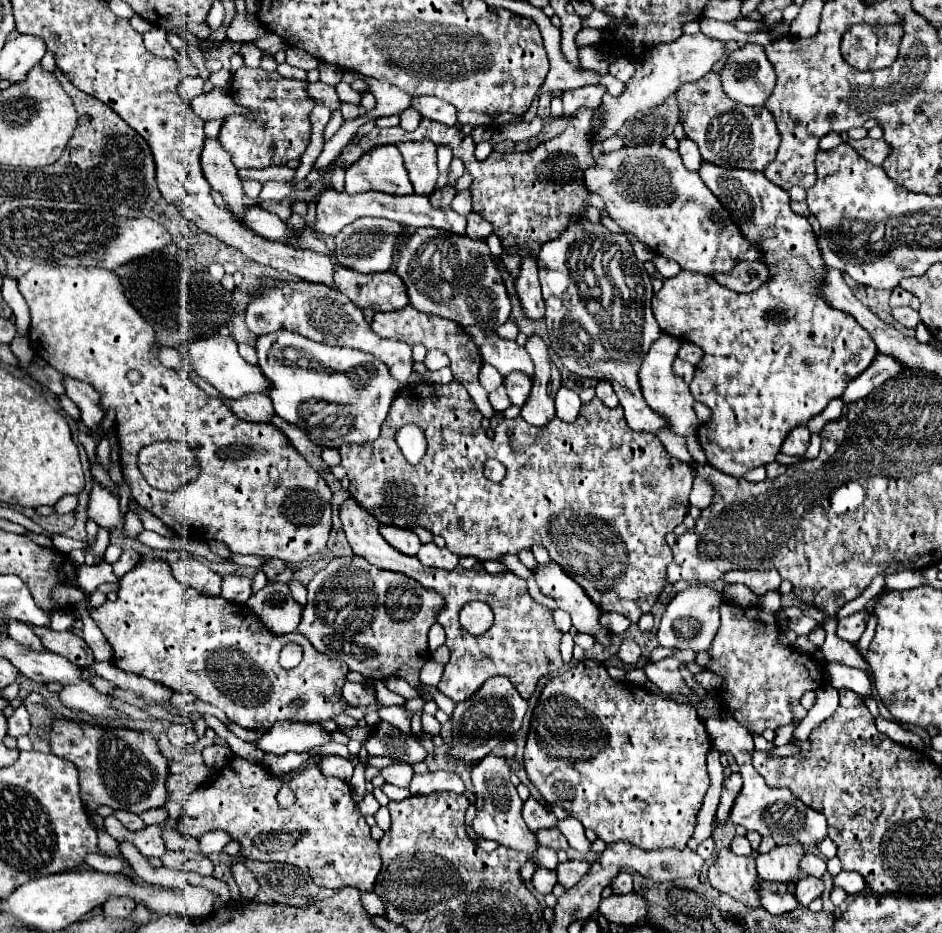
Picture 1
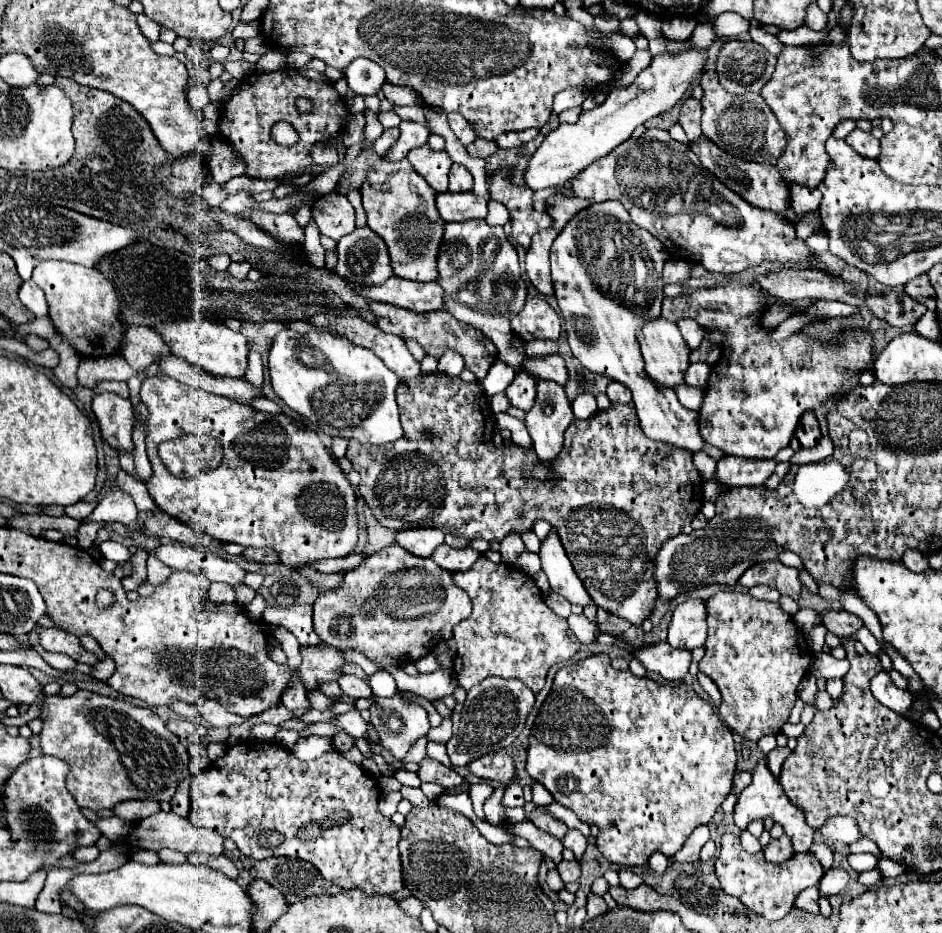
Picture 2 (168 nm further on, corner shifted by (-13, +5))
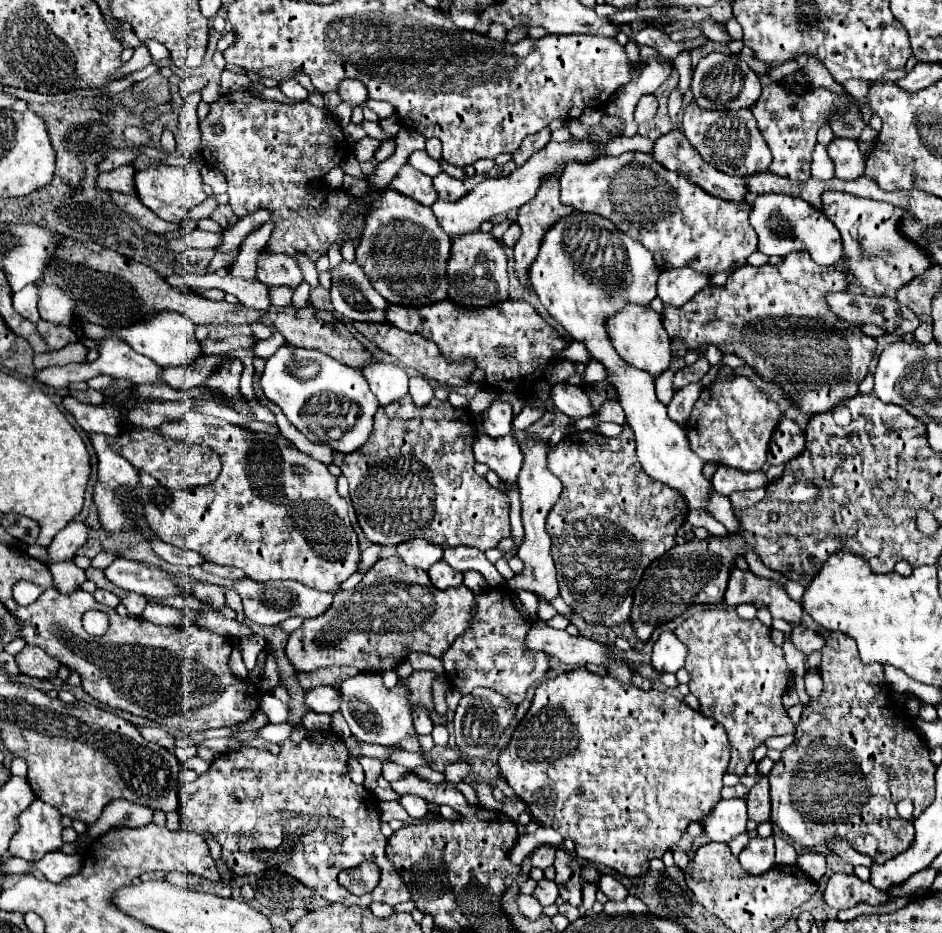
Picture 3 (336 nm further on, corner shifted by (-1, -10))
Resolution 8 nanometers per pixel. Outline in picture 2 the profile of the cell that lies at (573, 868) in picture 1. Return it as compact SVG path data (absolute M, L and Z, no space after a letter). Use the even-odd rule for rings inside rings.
M561 861L557 863L557 871L565 883L573 883L573 881L579 881L581 865L577 861Z

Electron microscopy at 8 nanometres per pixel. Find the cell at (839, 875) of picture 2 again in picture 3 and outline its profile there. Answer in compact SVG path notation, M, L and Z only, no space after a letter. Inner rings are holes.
M833 874L827 882L827 888L823 892L823 900L827 906L835 910L845 910L855 906L857 902L867 902L871 906L879 906L891 901L895 896L886 892L877 892L877 888L871 882L861 882L857 876L847 874Z

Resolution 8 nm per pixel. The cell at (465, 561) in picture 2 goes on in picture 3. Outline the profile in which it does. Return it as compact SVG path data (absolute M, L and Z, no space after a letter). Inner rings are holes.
M439 560L437 564L433 564L429 570L427 570L431 582L435 588L439 590L445 590L445 588L453 588L453 586L459 586L463 582L463 574L453 570L447 562Z

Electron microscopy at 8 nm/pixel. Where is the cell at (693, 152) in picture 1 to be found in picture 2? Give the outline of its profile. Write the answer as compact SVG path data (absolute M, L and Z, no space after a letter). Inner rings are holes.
M689 97L683 101L681 105L681 111L679 111L679 125L683 127L683 131L687 133L689 141L695 141L699 139L703 133L701 133L701 127L699 127L699 119L701 119L701 105L699 105L699 99L695 97Z

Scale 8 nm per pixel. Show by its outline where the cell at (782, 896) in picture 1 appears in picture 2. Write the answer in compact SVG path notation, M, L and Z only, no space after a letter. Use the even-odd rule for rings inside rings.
M809 887L803 893L799 893L799 897L795 899L795 907L809 911L809 913L819 913L819 889L817 887Z

